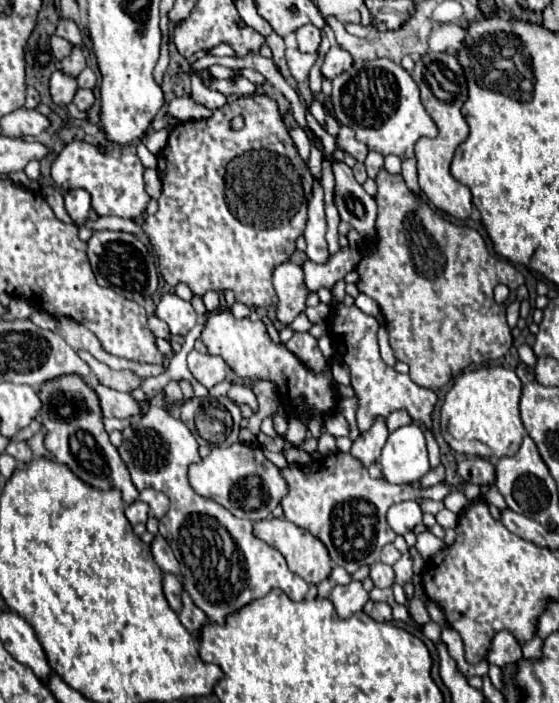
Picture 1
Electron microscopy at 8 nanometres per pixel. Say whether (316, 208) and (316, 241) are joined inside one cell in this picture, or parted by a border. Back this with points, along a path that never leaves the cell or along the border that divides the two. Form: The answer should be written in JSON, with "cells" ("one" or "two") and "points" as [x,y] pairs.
{"cells":"one","points":[[315,225]]}

